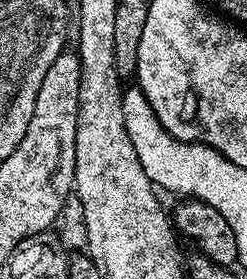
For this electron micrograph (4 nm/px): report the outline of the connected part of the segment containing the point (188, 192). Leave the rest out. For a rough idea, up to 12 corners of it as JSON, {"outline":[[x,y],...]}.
{"outline":[[140,92],[123,120],[154,187],[197,199],[201,143],[172,138]]}

